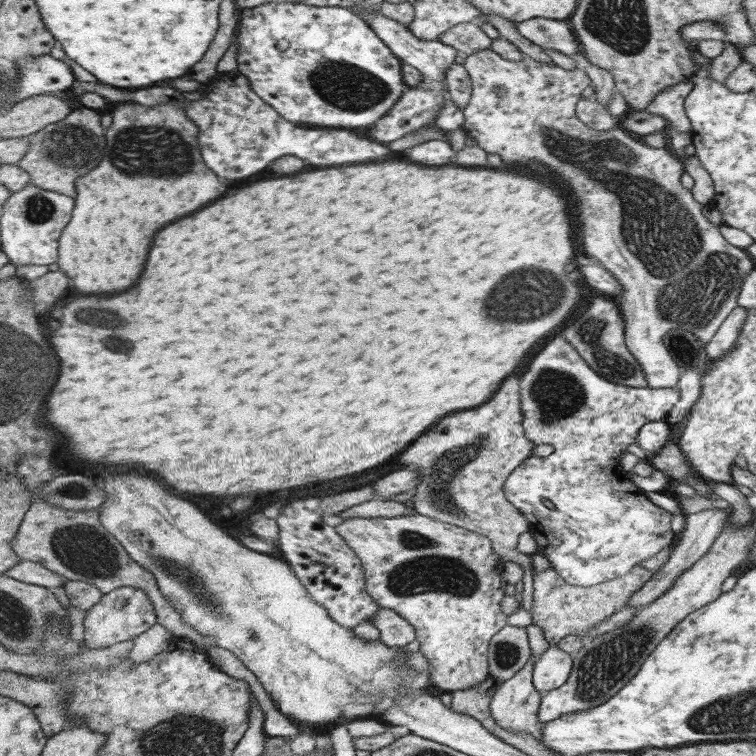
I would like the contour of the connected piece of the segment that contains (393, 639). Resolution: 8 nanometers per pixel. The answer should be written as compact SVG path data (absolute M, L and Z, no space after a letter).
M379 607L372 624L379 631L378 640L385 646L404 647L415 638L413 627L389 609Z

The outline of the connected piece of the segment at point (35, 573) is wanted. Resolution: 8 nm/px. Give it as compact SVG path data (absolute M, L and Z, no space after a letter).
M21 559L17 564L3 572L3 575L11 577L19 582L34 584L46 589L51 586L61 586L66 580L63 575L50 571L43 565L27 559Z

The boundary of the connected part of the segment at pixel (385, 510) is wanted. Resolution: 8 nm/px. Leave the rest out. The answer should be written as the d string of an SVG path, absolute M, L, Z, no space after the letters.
M373 499L337 513L341 519L347 518L394 518L399 515L413 515L414 510L400 501Z

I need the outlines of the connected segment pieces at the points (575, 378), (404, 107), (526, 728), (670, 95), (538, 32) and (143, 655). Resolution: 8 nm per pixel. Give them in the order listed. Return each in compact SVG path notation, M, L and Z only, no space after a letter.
M553 338L549 340L535 356L529 360L525 366L525 372L519 376L519 394L521 394L521 426L525 437L533 443L547 444L553 447L553 452L546 457L527 457L521 465L517 466L503 482L503 495L505 498L523 515L526 519L528 529L532 532L533 539L537 543L538 552L541 552L549 562L549 566L559 577L567 584L577 585L578 587L590 587L612 578L624 575L631 567L641 564L641 560L648 559L649 556L657 554L661 548L671 547L674 544L675 535L670 528L671 514L651 503L643 492L644 487L637 489L636 484L628 479L628 473L621 467L620 458L626 452L626 446L629 446L636 440L637 431L641 425L651 421L661 421L673 404L679 400L679 390L673 388L630 388L624 385L617 385L604 380L593 372L592 368L577 354L577 351L563 338Z
M341 1L339 6L343 6L345 9L361 16L400 62L411 65L421 73L421 84L415 87L406 86L405 90L401 92L401 96L397 98L397 102L385 112L385 115L381 116L375 124L371 124L369 128L365 128L365 134L371 136L375 142L391 142L391 140L397 140L406 133L435 125L439 107L443 105L443 99L448 96L444 81L445 71L453 63L459 52L455 48L442 44L439 40L419 40L419 38L415 38L405 25L383 16L378 11L361 10L361 8L355 6L355 3L347 1Z
M530 657L525 664L519 668L513 676L501 682L491 695L489 701L489 712L497 726L506 729L508 732L529 734L535 739L541 736L542 722L537 721L537 710L540 703L541 693L537 692L532 684L533 663L537 657Z
M689 80L673 84L671 87L661 90L645 106L644 110L666 118L668 122L671 122L675 132L686 132L689 130L691 123L685 116L684 100L691 89L692 83Z
M537 17L516 23L515 29L542 50L553 50L569 56L580 53L579 42L565 20Z
M157 622L153 623L151 628L132 639L133 647L129 651L129 661L137 663L155 657L167 647L171 636L169 629Z

